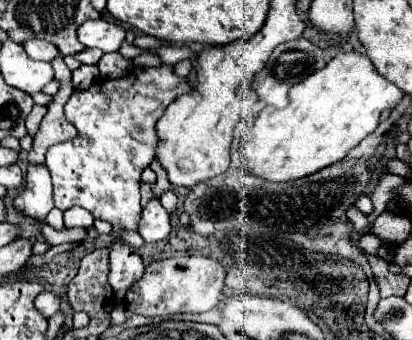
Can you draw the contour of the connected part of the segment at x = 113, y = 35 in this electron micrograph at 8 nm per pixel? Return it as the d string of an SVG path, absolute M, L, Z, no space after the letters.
M103 18L87 20L77 28L77 38L87 48L99 48L103 52L117 52L125 40L125 30Z

